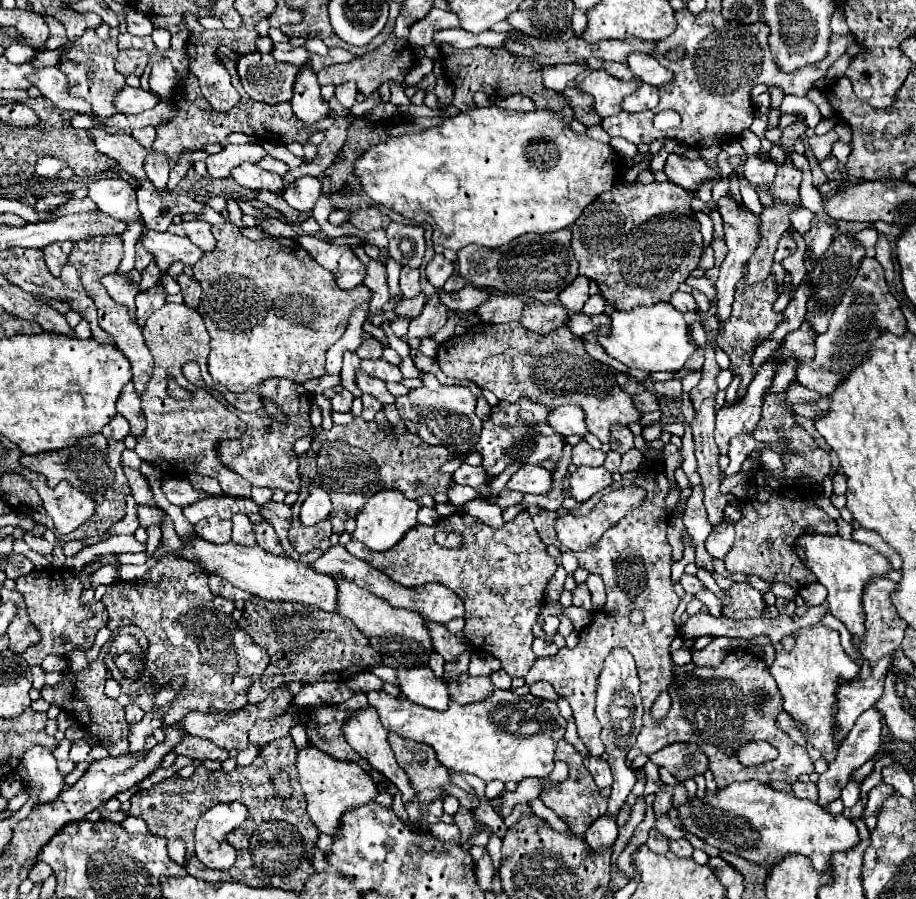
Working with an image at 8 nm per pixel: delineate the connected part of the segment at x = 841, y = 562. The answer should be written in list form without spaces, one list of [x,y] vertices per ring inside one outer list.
[[[802,533],[796,541],[796,553],[804,561],[804,565],[816,575],[816,579],[828,589],[826,605],[830,613],[846,623],[852,635],[864,637],[864,611],[862,611],[862,593],[866,583],[872,577],[884,577],[892,567],[888,559],[876,549],[856,543],[852,539],[842,539],[840,535],[820,535],[820,533]]]

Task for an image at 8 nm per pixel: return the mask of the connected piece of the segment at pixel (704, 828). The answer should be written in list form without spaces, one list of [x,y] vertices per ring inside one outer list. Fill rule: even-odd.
[[[760,781],[732,783],[724,789],[706,791],[704,799],[686,799],[678,807],[680,827],[706,841],[708,845],[728,851],[766,869],[776,865],[784,855],[806,855],[818,873],[828,873],[832,853],[848,851],[858,845],[856,825],[844,815],[832,815],[828,809],[794,795],[780,793]]]

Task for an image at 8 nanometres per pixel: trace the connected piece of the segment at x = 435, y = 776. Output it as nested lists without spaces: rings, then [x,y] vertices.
[[[390,733],[388,741],[392,745],[398,765],[406,771],[412,787],[416,789],[416,795],[422,805],[420,809],[426,809],[432,799],[442,797],[442,787],[450,783],[450,771],[440,765],[432,747],[424,743],[404,739],[396,733]]]

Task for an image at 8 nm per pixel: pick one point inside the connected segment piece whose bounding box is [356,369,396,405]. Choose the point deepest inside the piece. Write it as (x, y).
(366, 384)

